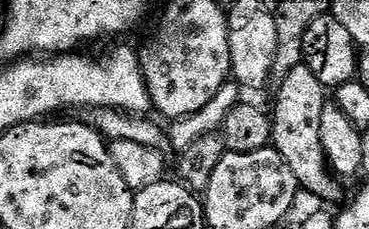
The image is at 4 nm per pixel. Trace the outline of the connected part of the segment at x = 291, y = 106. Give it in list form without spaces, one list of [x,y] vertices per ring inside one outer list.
[[[302,63],[295,66],[276,88],[277,102],[271,108],[272,148],[283,155],[287,167],[291,167],[291,175],[295,175],[298,186],[304,192],[306,189],[325,201],[340,202],[342,182],[334,176],[325,160],[323,135],[319,135],[319,123],[323,120],[323,107],[327,103],[326,86],[321,85],[319,79],[315,79],[312,71]]]

